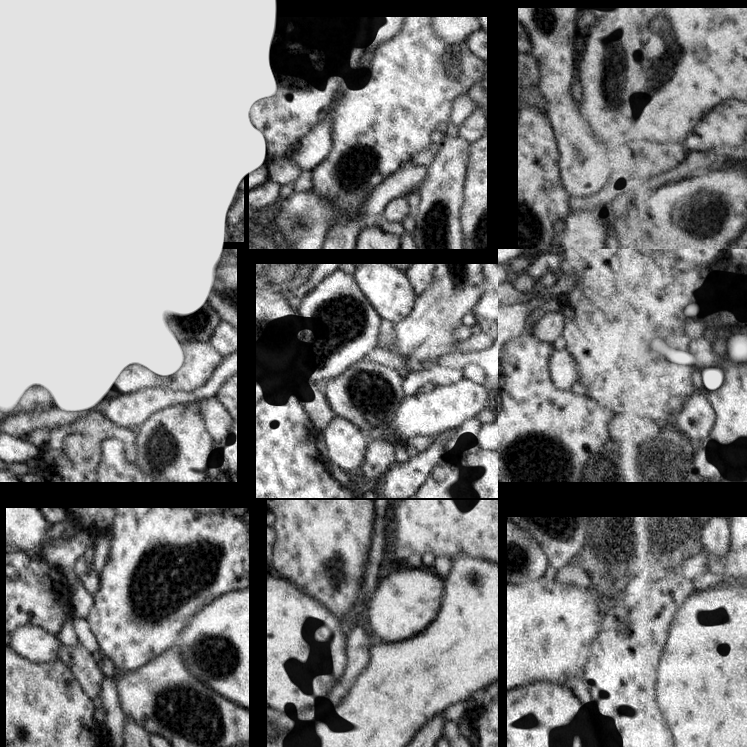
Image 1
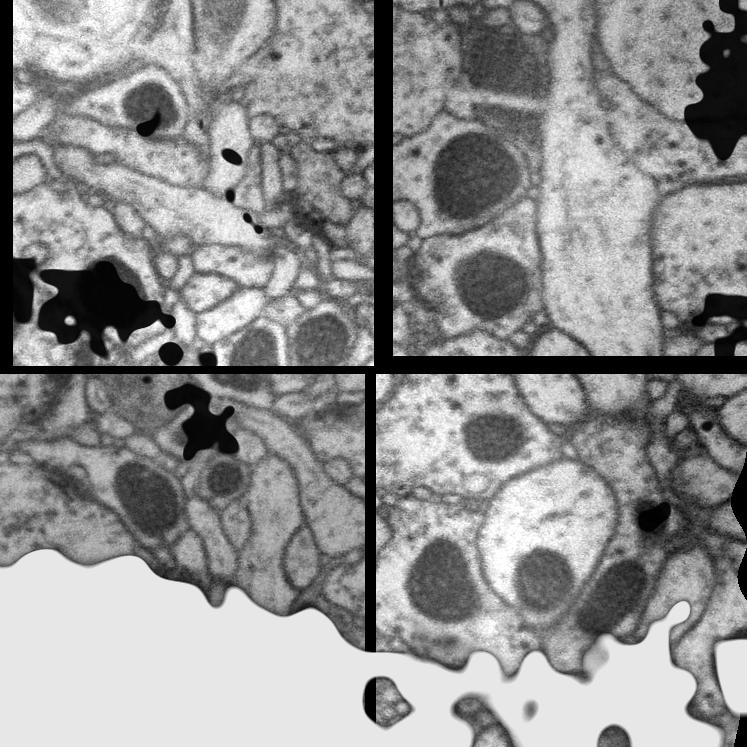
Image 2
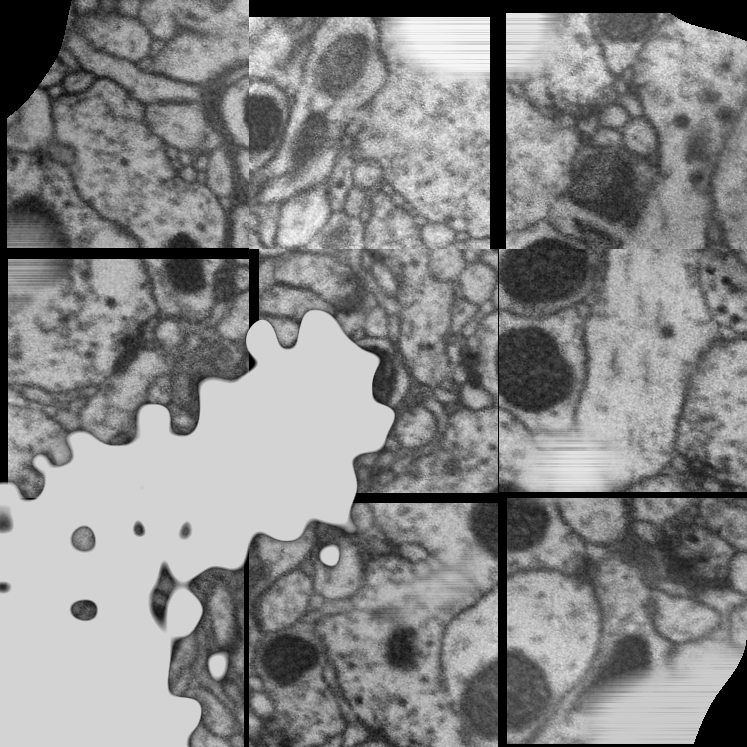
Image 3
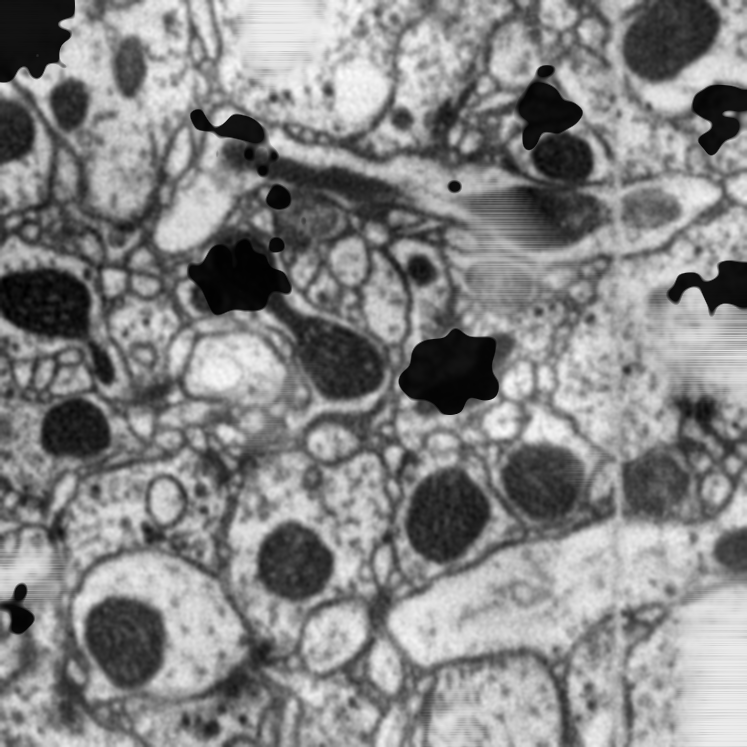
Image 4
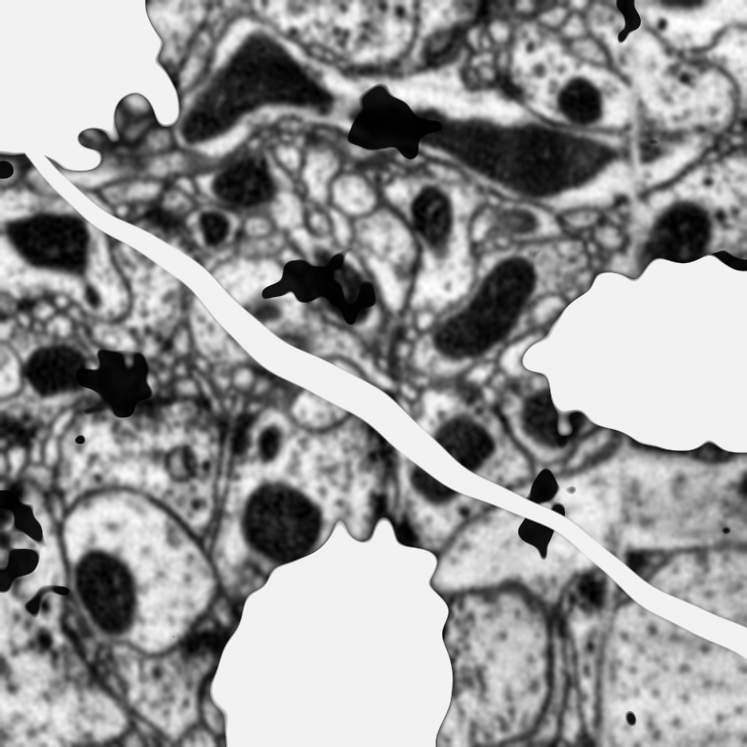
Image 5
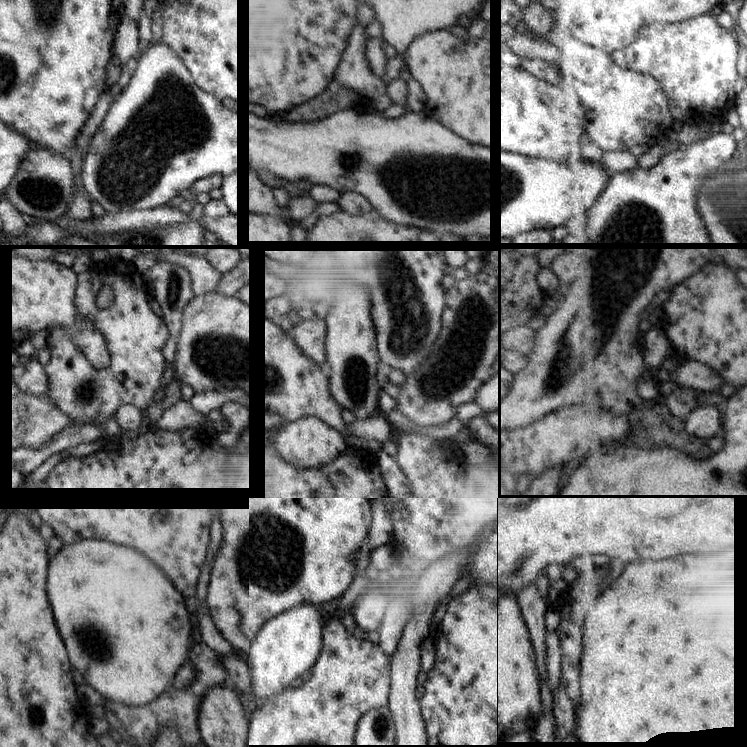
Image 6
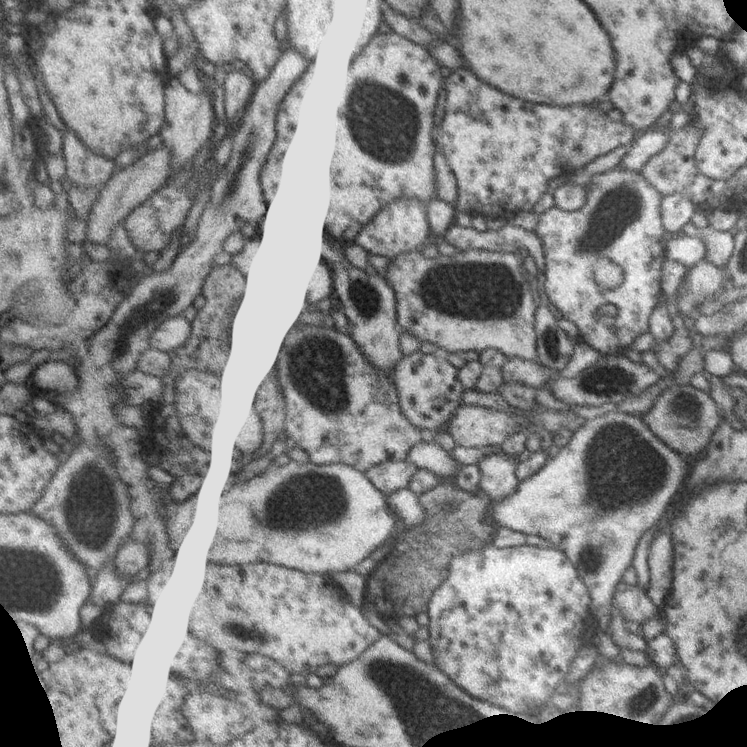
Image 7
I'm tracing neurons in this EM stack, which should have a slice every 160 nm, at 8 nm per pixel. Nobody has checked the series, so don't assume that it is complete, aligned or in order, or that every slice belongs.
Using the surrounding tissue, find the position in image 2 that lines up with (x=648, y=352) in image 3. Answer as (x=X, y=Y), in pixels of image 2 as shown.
(x=603, y=225)

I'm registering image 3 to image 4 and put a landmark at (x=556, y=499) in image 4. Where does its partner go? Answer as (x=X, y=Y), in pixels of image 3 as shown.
(x=568, y=259)

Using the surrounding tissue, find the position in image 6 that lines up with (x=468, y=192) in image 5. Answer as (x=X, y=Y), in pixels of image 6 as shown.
(x=401, y=218)

